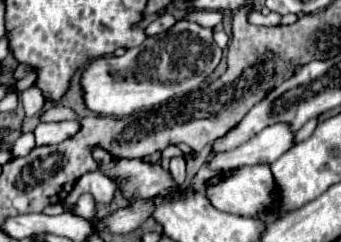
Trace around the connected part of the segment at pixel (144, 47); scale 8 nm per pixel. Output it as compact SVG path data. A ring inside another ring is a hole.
M178 21L162 35L146 37L138 47L126 49L124 55L104 55L92 59L82 77L82 97L90 111L108 117L126 117L142 107L154 107L172 97L196 91L198 85L220 63L222 49L212 39L212 29L204 29L192 21Z

